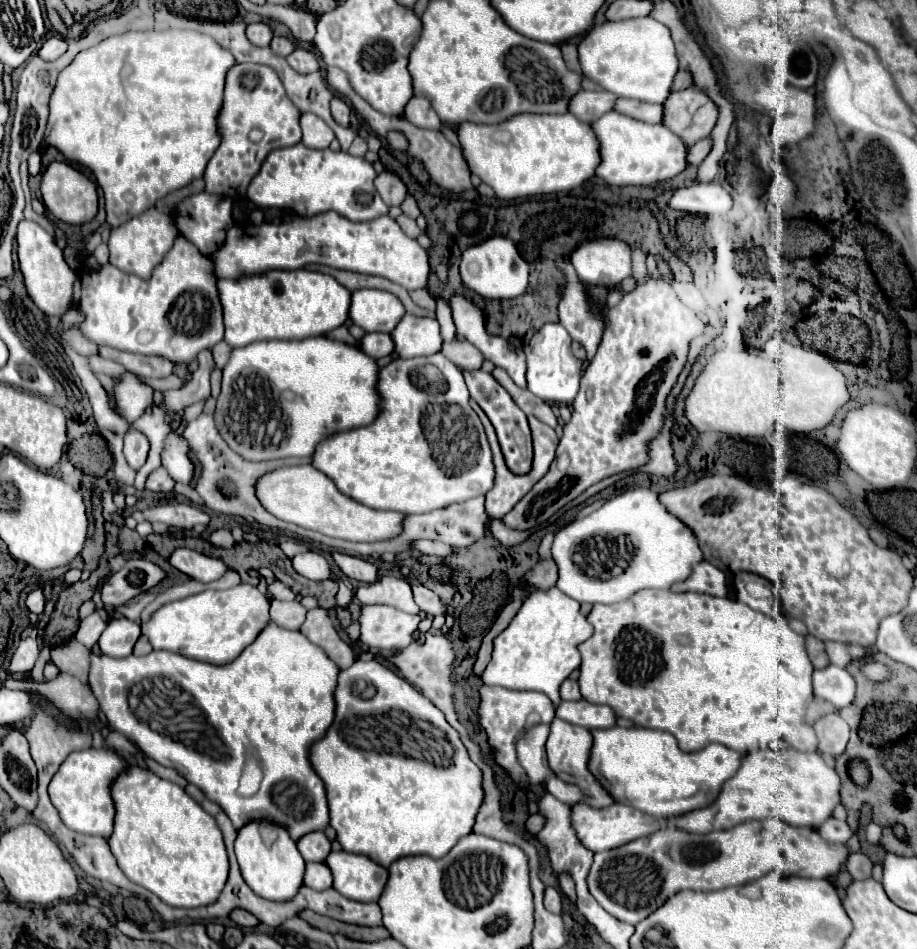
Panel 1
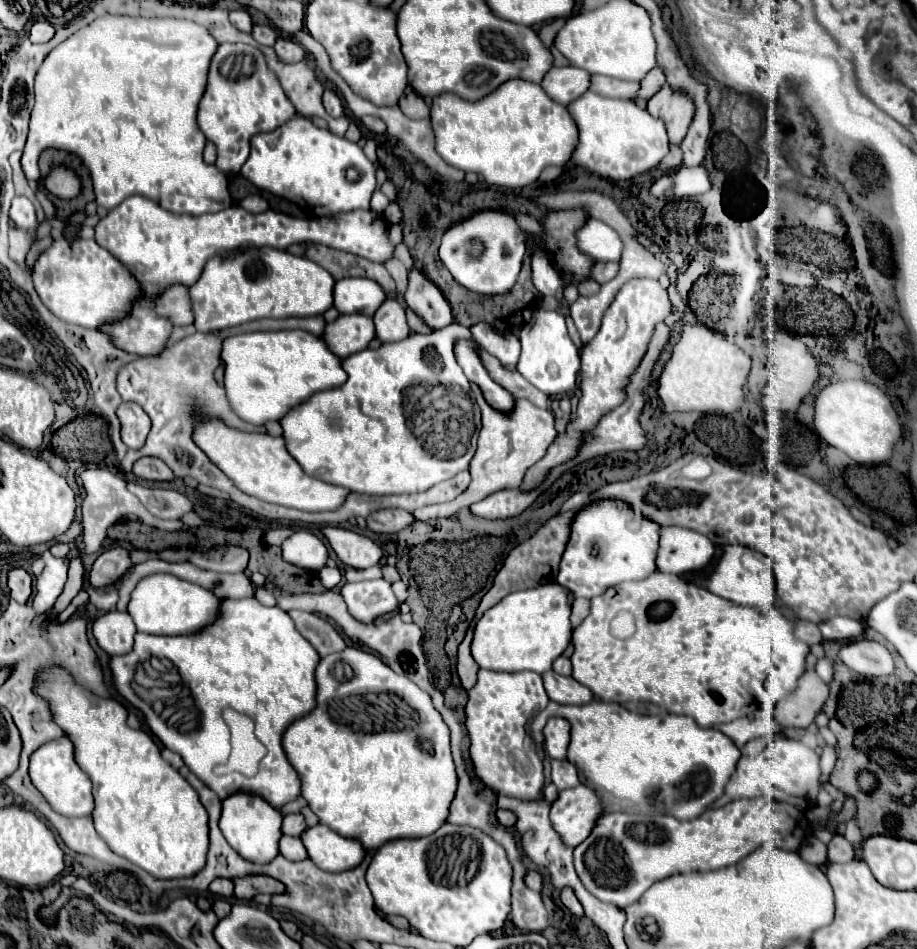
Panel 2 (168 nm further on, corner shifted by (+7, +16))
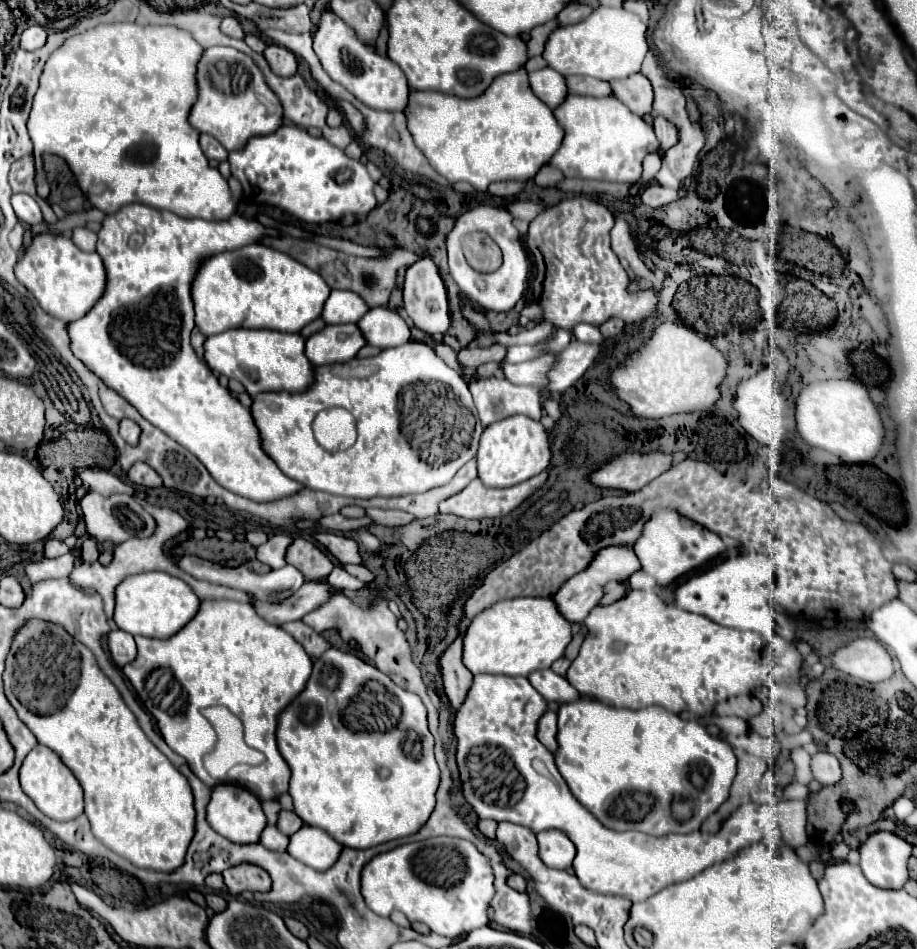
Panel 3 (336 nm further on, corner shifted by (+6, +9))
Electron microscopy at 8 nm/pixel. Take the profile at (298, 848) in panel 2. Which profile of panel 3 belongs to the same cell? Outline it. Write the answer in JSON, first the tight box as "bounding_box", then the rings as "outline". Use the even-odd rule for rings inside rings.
{"bounding_box":[260,825,288,851],"outline":[[[266,825],[264,831],[262,831],[262,841],[260,841],[264,847],[268,849],[278,849],[278,851],[286,851],[286,845],[288,845],[288,837],[282,835],[274,825]]]}

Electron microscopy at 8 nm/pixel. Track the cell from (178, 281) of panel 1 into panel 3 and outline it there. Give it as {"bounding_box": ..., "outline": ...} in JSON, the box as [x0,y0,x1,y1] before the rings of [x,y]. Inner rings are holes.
{"bounding_box":[14,233,106,323],"outline":[[[52,233],[34,235],[32,243],[14,265],[14,273],[46,313],[66,323],[86,315],[86,311],[90,311],[90,307],[94,307],[94,303],[102,297],[106,287],[106,271],[100,255],[86,253],[78,249],[72,239]]]}

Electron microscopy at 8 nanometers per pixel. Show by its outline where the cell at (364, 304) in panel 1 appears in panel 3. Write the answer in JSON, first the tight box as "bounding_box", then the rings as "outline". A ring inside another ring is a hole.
{"bounding_box":[320,291,368,325],"outline":[[[332,291],[326,305],[324,305],[320,319],[326,325],[358,323],[366,311],[368,311],[368,305],[352,291]]]}

